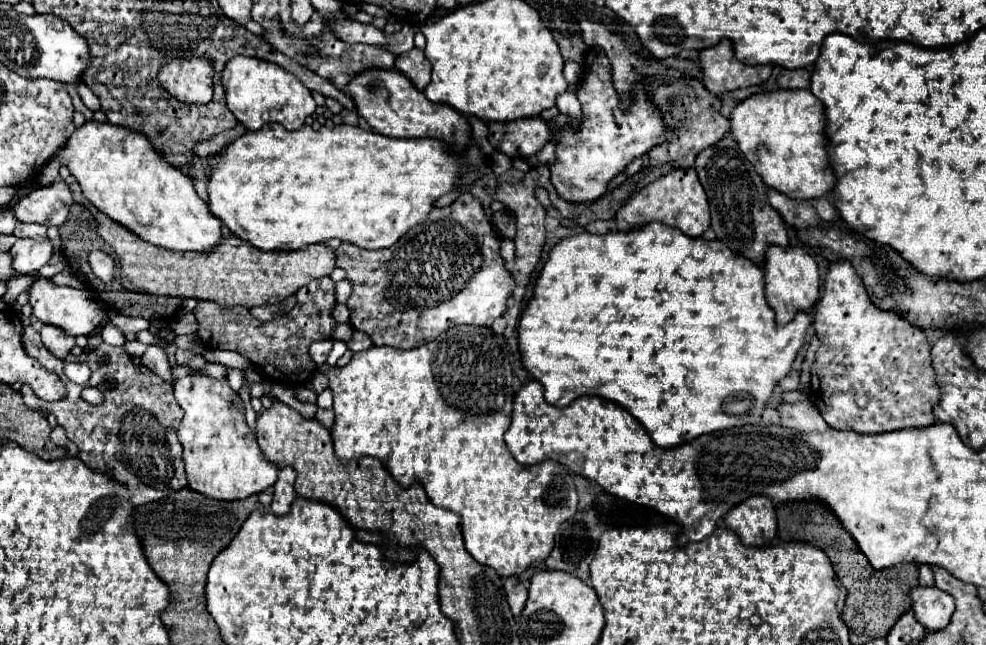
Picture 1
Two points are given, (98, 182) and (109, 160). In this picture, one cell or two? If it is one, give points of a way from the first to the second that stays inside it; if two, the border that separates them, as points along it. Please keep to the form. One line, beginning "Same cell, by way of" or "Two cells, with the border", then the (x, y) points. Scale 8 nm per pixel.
Same cell, by way of (103, 173)

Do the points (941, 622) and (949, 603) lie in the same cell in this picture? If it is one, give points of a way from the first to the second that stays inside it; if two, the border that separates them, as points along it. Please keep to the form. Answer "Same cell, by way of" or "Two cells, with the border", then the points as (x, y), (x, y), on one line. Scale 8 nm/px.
Same cell, by way of (943, 620)

